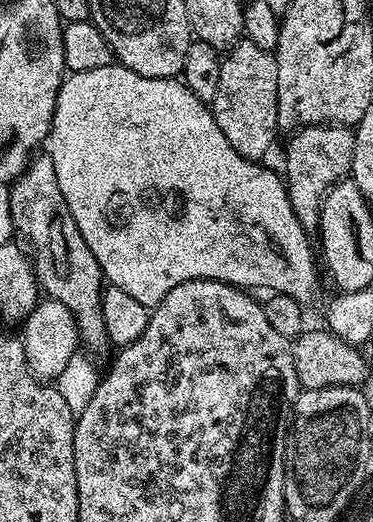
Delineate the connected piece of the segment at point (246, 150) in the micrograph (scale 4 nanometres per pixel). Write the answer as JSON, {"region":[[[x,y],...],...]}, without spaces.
{"region":[[[242,39],[235,48],[227,50],[221,60],[222,79],[218,79],[218,95],[210,102],[210,108],[218,127],[222,127],[222,135],[230,139],[230,147],[251,161],[260,161],[272,149],[278,138],[278,63],[276,54],[271,49],[258,47],[258,43]]]}

